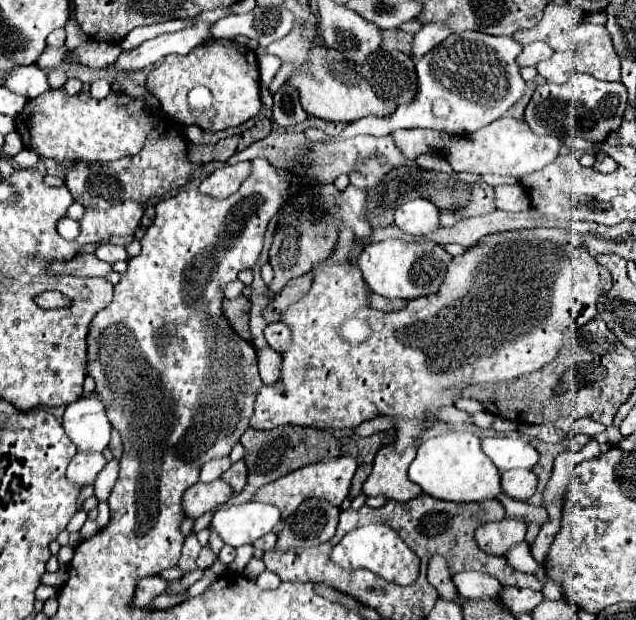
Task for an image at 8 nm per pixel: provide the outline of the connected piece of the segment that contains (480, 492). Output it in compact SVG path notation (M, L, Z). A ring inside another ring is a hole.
M449 430L423 440L409 466L409 478L419 484L425 494L449 502L483 502L501 494L501 474L497 466L483 454L481 438L465 430Z

